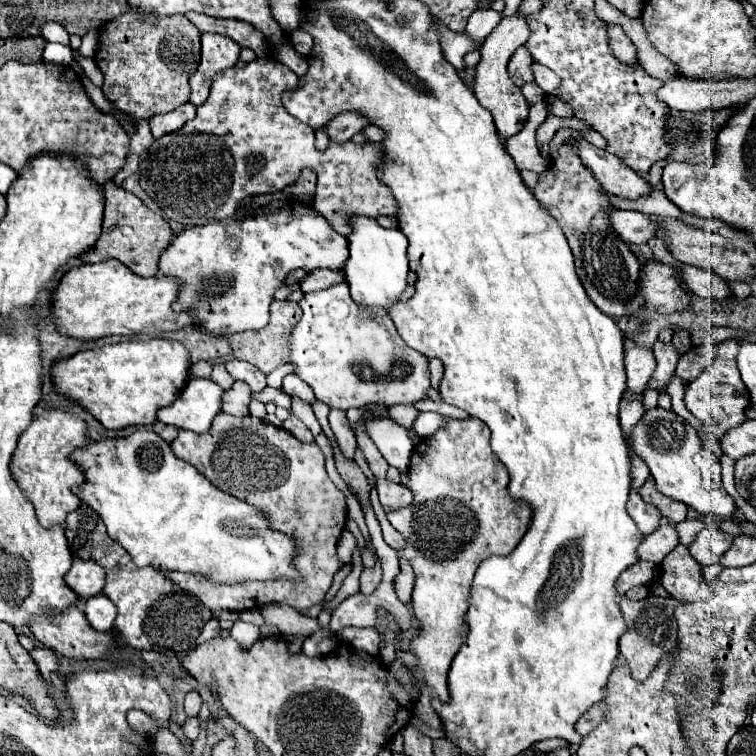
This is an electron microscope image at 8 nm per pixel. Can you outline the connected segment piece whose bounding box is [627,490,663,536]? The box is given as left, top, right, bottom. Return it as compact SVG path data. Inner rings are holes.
M635 490L629 494L627 510L629 510L629 514L631 514L633 520L635 520L635 524L641 528L641 532L643 532L645 536L651 534L651 532L655 532L655 530L661 526L661 518L663 518L663 516L659 516L659 510L655 510L655 508L649 506L649 504L645 504L645 502L637 496Z

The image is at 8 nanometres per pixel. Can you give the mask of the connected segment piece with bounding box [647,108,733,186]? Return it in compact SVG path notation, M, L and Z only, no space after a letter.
M723 108L723 110L707 110L707 112L671 112L665 120L665 140L667 144L671 144L673 152L665 158L665 160L659 160L651 166L649 170L649 184L657 186L661 182L661 170L665 168L667 162L691 162L691 164L699 164L699 162L705 162L713 156L713 146L715 146L715 140L717 140L717 134L719 130L723 128L723 124L727 122L727 118L733 114L731 108Z

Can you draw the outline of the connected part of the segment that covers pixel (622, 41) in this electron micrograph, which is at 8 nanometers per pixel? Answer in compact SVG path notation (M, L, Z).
M609 24L607 26L607 36L609 36L609 48L611 54L621 62L621 64L635 64L637 62L637 50L635 44L627 38L623 28L619 24Z

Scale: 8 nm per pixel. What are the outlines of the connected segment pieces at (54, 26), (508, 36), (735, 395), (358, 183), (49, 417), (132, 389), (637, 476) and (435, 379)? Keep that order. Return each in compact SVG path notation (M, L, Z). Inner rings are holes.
M43 22L41 24L41 38L45 42L61 42L61 44L69 44L69 34L67 30L57 24L57 22Z
M517 12L517 14L509 16L509 18L503 18L493 28L493 32L487 36L487 40L483 42L483 46L479 48L481 62L475 68L473 94L479 100L479 104L485 106L493 114L493 120L495 120L495 126L497 126L497 132L499 132L499 138L501 140L507 140L507 138L519 134L521 128L523 128L523 124L525 124L525 120L527 120L527 114L529 114L527 100L523 98L519 86L513 84L513 80L511 80L511 76L507 72L509 58L513 56L513 52L519 46L523 46L527 42L529 36L531 36L531 30L527 28L525 16Z
M725 340L725 342L717 344L717 352L719 352L719 356L685 388L685 406L703 424L703 432L699 434L701 444L709 452L713 452L713 456L721 458L723 452L721 452L719 438L723 438L723 434L729 428L735 428L747 420L747 416L745 416L747 388L739 380L739 370L735 364L737 354L739 354L739 344L735 340Z
M255 58L243 68L229 68L219 72L213 78L211 94L203 106L197 108L197 116L189 120L181 130L171 132L151 144L143 154L139 166L141 188L163 208L167 218L181 222L183 226L207 224L211 220L225 220L235 214L237 204L251 194L269 194L279 192L291 184L299 172L310 168L317 173L318 183L314 196L314 205L339 234L351 234L353 216L391 216L397 218L399 204L395 202L391 190L377 180L377 172L385 160L383 144L355 144L347 140L343 144L330 142L325 151L317 150L313 144L313 128L291 116L281 102L285 92L299 88L299 78L283 64L277 64L269 58Z
M45 408L37 412L31 426L19 436L19 444L11 460L11 472L35 506L37 520L45 528L63 524L65 516L81 504L81 500L73 494L73 488L79 488L85 476L83 470L79 470L79 464L71 460L71 454L77 448L87 446L87 428L89 426L79 416L69 414L63 408Z
M153 338L147 342L119 342L77 352L59 362L53 370L53 384L61 394L83 404L105 428L149 426L157 420L157 410L171 406L189 380L187 348L175 340Z
M631 454L631 464L633 464L633 488L639 488L641 484L645 484L645 480L649 478L649 470L645 468L645 464L641 464L643 460L639 460L639 456Z
M431 358L431 360L429 360L429 370L431 370L431 386L433 386L435 390L439 390L441 380L443 380L443 372L445 372L443 362L437 360L437 358Z

